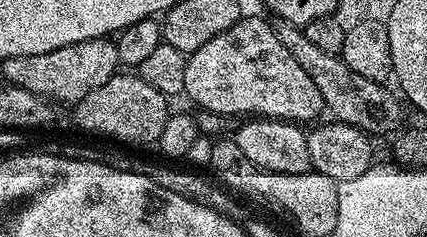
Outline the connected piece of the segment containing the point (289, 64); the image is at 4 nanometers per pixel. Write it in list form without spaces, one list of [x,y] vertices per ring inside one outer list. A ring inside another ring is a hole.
[[[249,17],[238,19],[232,29],[224,29],[224,33],[186,57],[184,95],[195,103],[195,108],[227,117],[284,119],[306,125],[324,111],[320,89],[300,69],[292,53],[280,45],[273,26]]]

